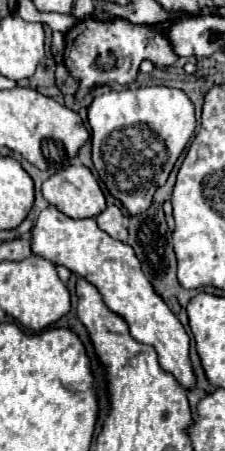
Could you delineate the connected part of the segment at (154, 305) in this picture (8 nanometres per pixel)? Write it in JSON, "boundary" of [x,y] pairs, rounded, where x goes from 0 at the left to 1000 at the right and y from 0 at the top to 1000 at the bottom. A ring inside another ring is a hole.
{"boundary":[[[244,457],[182,466],[164,492],[138,506],[129,537],[147,563],[236,581],[244,590],[289,590],[316,608],[413,630],[458,656],[467,678],[564,714],[582,745],[609,758],[689,772],[716,816],[769,829],[813,860],[867,860],[867,829],[840,798],[840,745],[787,701],[742,683],[716,656],[680,643],[671,625],[644,616],[627,585],[573,541],[502,532],[431,501],[413,483],[316,488]]]}

